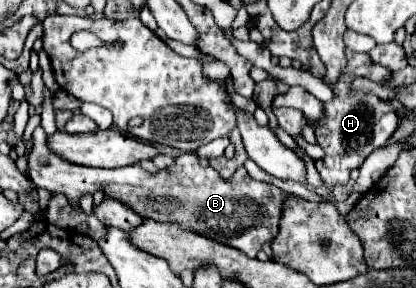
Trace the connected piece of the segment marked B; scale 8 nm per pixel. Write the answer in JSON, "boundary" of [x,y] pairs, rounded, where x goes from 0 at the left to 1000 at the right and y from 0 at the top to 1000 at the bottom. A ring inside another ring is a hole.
{"boundary":[[[99,438],[84,444],[79,486],[84,507],[70,535],[75,632],[123,674],[151,674],[185,736],[195,736],[190,694],[200,681],[243,660],[257,688],[300,708],[339,757],[425,778],[430,792],[464,799],[502,833],[560,854],[594,889],[618,889],[632,847],[656,840],[671,806],[671,764],[695,674],[647,632],[608,625],[584,576],[570,583],[550,625],[536,625],[507,576],[488,583],[469,535],[445,528],[425,542],[406,583],[382,590],[377,604],[358,604],[339,576],[248,590],[156,569],[156,556],[137,549],[127,528],[118,528],[118,514],[108,514],[113,465]]]}

